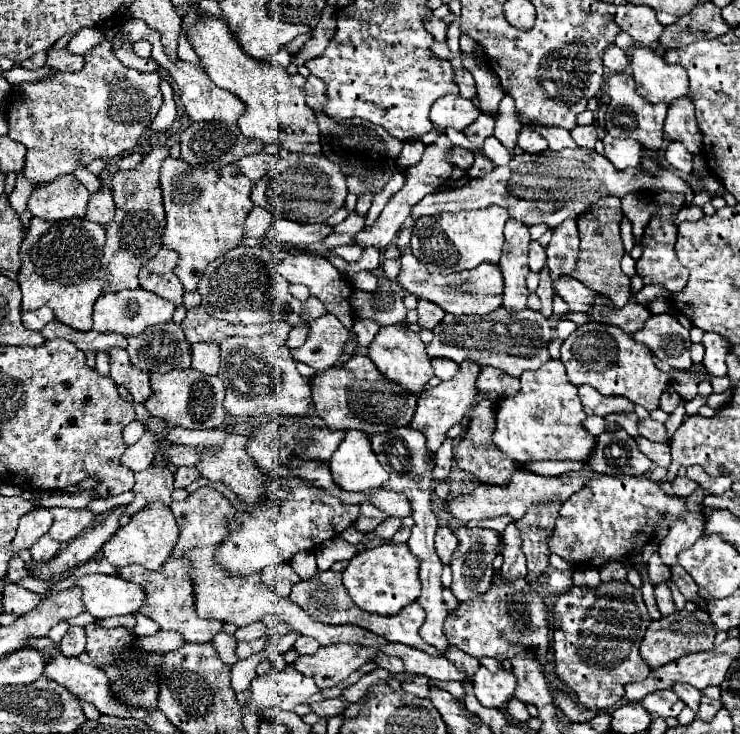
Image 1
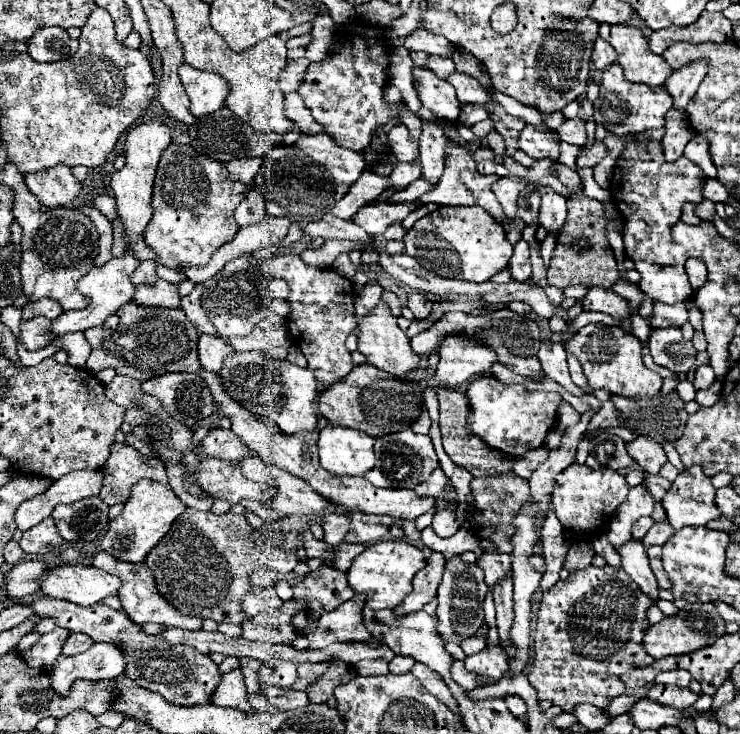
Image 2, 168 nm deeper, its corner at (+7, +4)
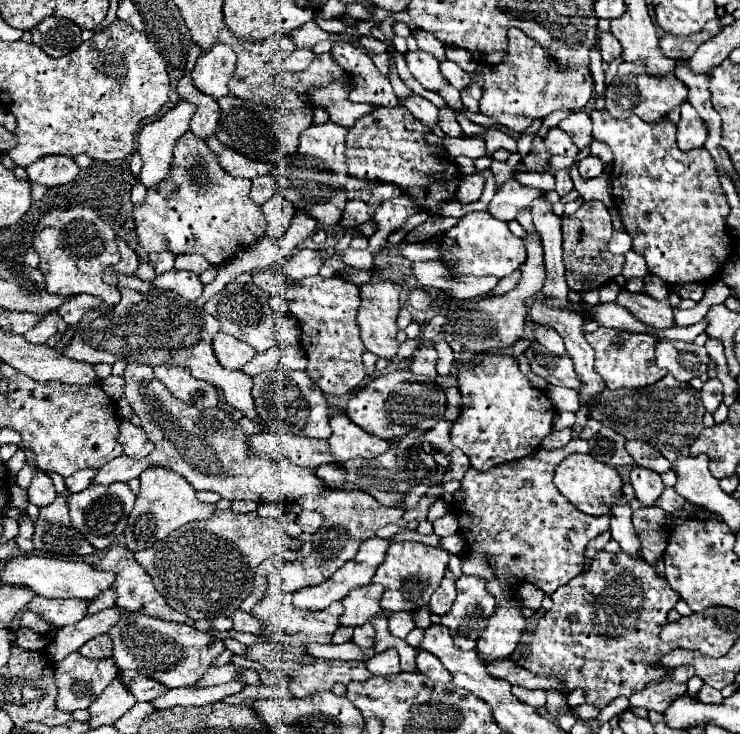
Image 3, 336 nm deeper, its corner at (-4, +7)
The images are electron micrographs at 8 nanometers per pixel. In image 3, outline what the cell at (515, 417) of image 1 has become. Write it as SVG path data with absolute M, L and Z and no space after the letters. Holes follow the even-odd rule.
M490 355L472 369L458 369L462 413L452 427L452 445L468 455L470 465L488 471L504 461L528 457L552 431L554 405L542 389L530 385L510 355Z

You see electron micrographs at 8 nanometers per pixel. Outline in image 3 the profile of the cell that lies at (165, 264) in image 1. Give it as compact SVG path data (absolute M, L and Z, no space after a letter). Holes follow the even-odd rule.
M164 251L164 253L150 253L148 255L148 259L150 259L150 263L152 263L154 271L156 271L156 275L162 275L162 273L170 271L174 267L174 257L176 255L168 253L168 251Z

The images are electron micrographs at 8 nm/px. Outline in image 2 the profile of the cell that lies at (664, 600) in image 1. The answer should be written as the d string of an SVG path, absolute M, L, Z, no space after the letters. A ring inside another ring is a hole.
M629 540L621 548L617 548L617 554L621 556L621 568L639 584L639 588L647 596L657 600L657 588L659 586L657 586L657 580L651 572L649 558L647 558L643 544L637 540Z

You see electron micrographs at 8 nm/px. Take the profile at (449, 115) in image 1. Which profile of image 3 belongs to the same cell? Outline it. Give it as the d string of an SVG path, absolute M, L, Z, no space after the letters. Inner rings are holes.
M408 51L406 53L406 63L414 75L416 81L420 81L420 85L428 91L440 91L444 87L448 87L450 83L444 81L444 77L440 75L440 63L424 51Z

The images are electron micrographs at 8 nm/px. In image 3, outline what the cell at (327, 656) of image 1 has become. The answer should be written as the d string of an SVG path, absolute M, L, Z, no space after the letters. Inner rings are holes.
M368 583L364 589L354 589L344 597L344 615L340 615L340 627L360 627L368 623L380 611L382 585Z

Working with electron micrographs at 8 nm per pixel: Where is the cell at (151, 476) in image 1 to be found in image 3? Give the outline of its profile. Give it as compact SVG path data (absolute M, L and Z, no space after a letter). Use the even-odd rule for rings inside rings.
M122 421L120 425L120 435L118 441L124 447L124 455L132 457L132 459L144 459L150 455L150 451L154 449L152 441L146 437L144 429L132 425L130 421Z

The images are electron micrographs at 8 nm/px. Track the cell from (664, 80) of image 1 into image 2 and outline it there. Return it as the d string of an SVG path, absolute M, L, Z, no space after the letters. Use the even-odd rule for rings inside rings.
M613 24L609 44L617 50L617 62L621 64L629 82L639 82L655 88L667 80L669 72L673 72L663 56L657 56L647 48L647 40L637 26Z

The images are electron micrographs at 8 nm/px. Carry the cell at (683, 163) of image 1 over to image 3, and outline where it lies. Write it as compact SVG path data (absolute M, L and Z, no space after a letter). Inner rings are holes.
M684 101L680 105L680 123L678 123L678 147L682 151L690 151L696 147L702 147L706 141L706 125L696 113L696 109Z

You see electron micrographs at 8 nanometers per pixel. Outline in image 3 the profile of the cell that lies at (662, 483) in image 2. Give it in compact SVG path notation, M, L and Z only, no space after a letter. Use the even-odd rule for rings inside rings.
M634 467L632 469L630 483L636 491L636 497L644 505L654 505L654 501L662 495L662 491L666 487L656 471L650 471L650 469L644 469L644 467Z

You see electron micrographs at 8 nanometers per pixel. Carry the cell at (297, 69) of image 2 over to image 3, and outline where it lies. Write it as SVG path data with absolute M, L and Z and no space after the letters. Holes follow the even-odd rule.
M296 49L286 61L284 61L284 71L288 71L288 73L300 73L300 71L304 71L310 63L312 63L312 59L314 59L314 53L310 51L310 49Z

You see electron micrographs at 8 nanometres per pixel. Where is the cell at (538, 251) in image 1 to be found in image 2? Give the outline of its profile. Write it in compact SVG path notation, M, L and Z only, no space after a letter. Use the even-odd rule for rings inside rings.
M519 240L515 244L515 254L509 264L509 274L515 282L525 282L531 278L531 264L529 264L529 244L525 240Z

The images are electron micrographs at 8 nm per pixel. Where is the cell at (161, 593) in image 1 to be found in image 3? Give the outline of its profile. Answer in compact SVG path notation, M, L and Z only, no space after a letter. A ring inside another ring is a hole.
M118 545L118 547L110 547L108 553L104 555L104 559L98 563L98 569L110 569L116 573L116 581L114 581L114 591L118 595L116 599L116 605L122 607L122 609L128 609L128 611L134 611L134 609L140 609L148 615L154 615L154 617L164 617L164 619L170 619L170 621L178 621L178 623L186 623L186 625L194 625L194 621L178 611L172 611L170 605L164 601L164 597L156 591L156 587L152 585L152 579L148 577L148 573L144 571L144 567L134 559L134 553L130 553L124 545Z

